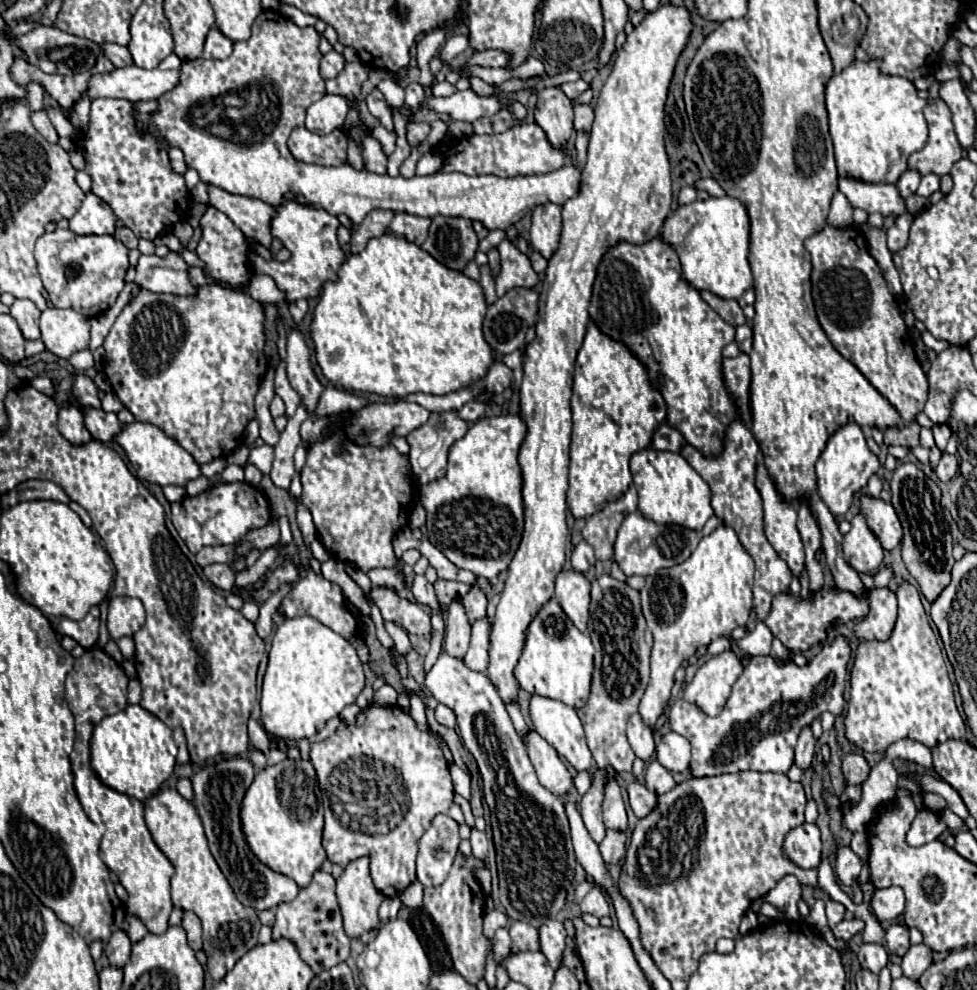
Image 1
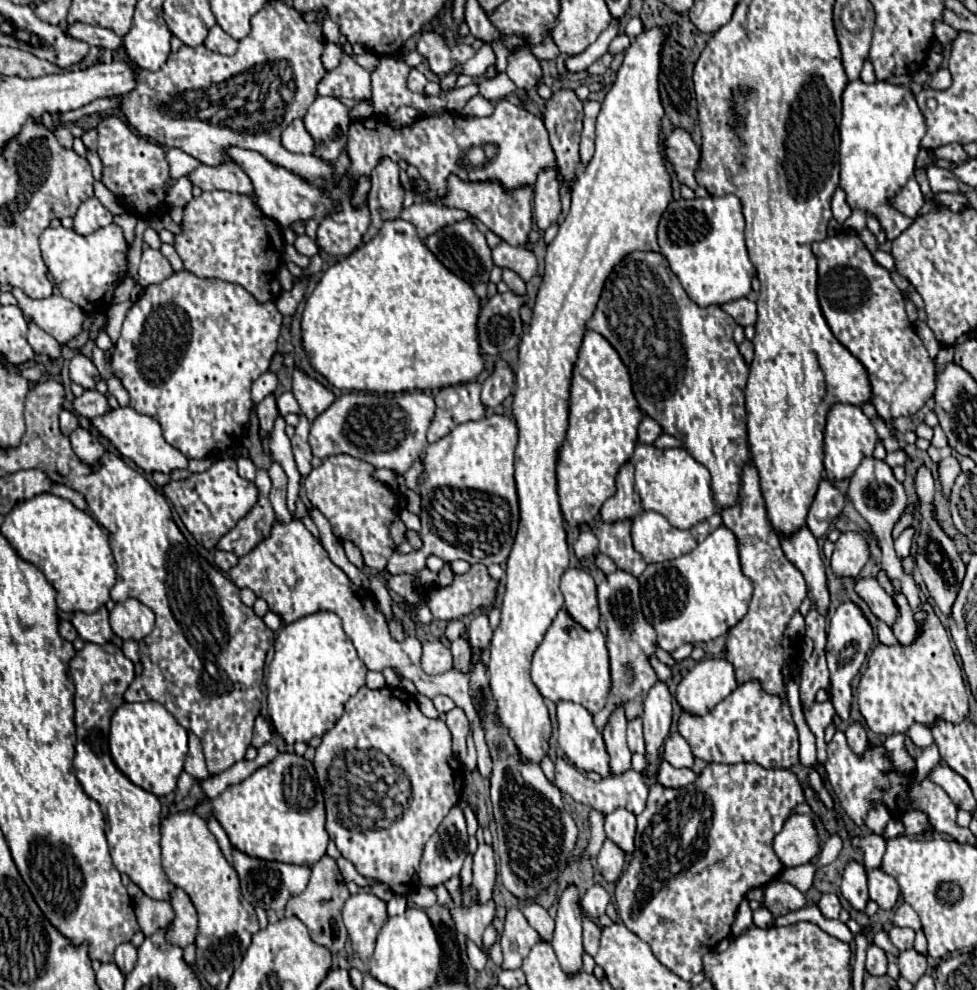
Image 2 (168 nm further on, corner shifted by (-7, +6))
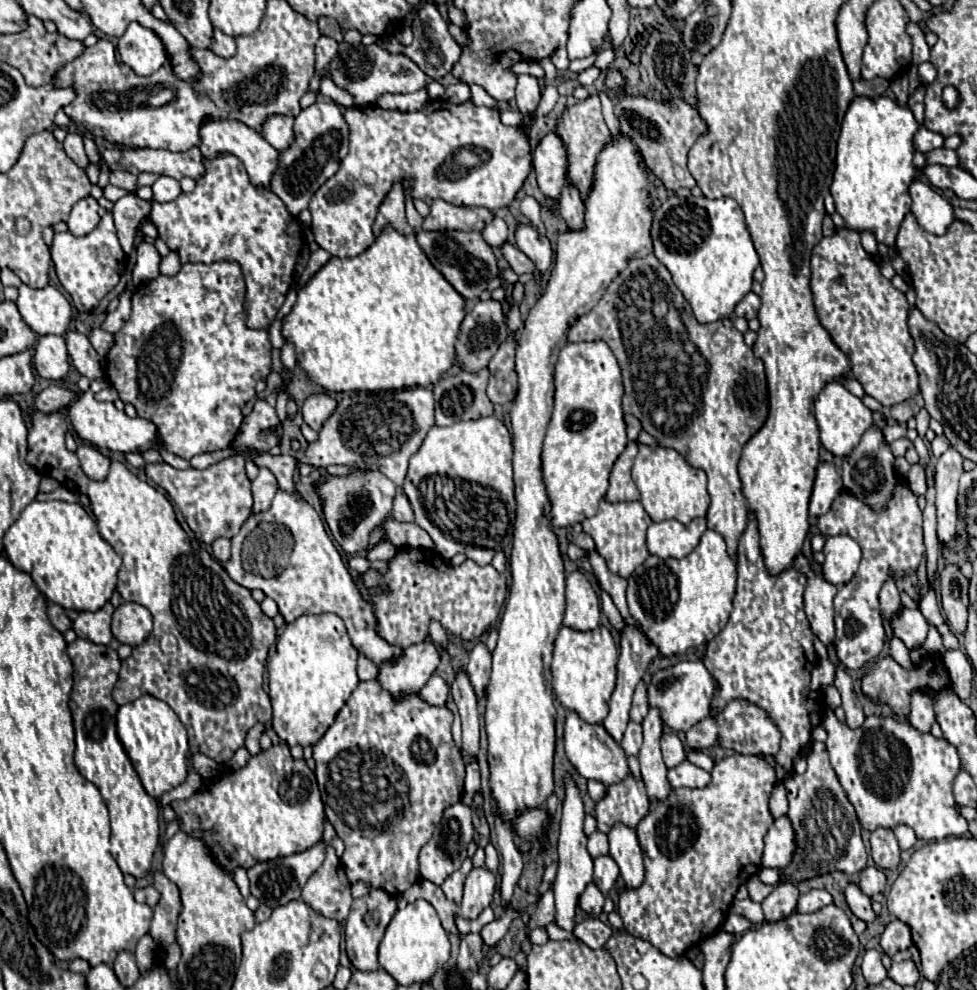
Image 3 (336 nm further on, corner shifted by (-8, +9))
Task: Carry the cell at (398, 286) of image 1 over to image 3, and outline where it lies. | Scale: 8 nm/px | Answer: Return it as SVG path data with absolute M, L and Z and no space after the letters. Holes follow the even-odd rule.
M385 226L383 232L377 236L377 240L359 256L355 258L331 258L299 292L297 292L297 302L289 316L285 316L283 322L283 338L293 340L299 364L303 370L309 374L311 380L315 380L319 386L323 386L329 392L349 392L349 390L401 390L409 386L431 386L435 384L453 364L457 364L457 354L455 354L455 340L459 336L459 326L461 320L465 318L465 298L433 268L421 246L417 244L415 236L401 236L395 228Z

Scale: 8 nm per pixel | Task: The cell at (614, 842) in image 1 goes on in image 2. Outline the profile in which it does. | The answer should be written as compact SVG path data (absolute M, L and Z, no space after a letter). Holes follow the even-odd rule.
M606 839L602 851L596 857L596 863L598 863L598 871L602 873L602 877L608 883L616 883L624 869L624 855L620 855L620 849L612 847L612 843L608 843Z

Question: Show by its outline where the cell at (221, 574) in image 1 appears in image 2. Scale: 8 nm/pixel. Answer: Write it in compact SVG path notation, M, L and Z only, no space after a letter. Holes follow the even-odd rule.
M216 551L214 553L214 563L224 571L224 573L228 573L234 565L236 565L236 555L232 555L232 553L228 553L228 551Z

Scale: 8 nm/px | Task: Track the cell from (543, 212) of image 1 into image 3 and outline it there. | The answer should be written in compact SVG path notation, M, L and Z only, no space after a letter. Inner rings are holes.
M555 132L539 140L535 154L533 154L533 168L535 168L537 184L543 196L551 200L559 200L561 188L565 184L567 152L565 152L561 138Z

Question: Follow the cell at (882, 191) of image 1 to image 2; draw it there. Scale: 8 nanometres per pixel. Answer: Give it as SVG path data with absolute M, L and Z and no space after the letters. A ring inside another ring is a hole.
M910 179L910 181L904 185L904 189L892 199L892 205L894 205L900 213L904 213L904 215L908 215L908 217L912 217L912 219L918 217L918 211L922 209L924 203L926 203L926 199L924 199L924 195L922 195L920 185L916 183L916 179Z

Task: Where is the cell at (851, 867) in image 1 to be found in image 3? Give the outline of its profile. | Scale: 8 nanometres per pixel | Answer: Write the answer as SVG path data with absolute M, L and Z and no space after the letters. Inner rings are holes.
M849 882L845 886L845 898L847 898L847 904L849 904L851 912L859 920L863 920L867 924L871 924L875 920L875 912L871 910L871 898L861 892L861 888L859 888L857 882Z

